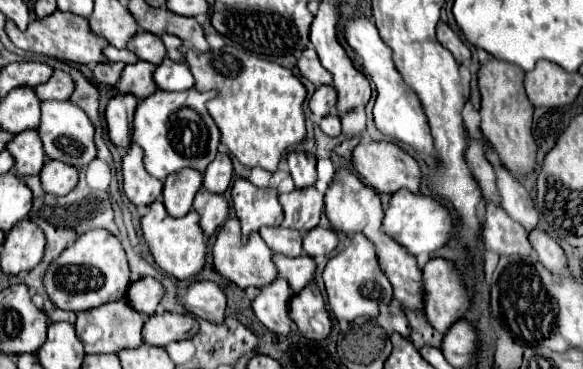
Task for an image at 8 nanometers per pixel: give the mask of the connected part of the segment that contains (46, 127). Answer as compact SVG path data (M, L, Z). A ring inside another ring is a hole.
M42 101L40 103L40 125L38 125L38 135L44 145L44 153L50 159L62 161L72 167L86 167L94 157L96 157L96 147L94 147L94 125L86 117L86 113L70 103L70 101Z

